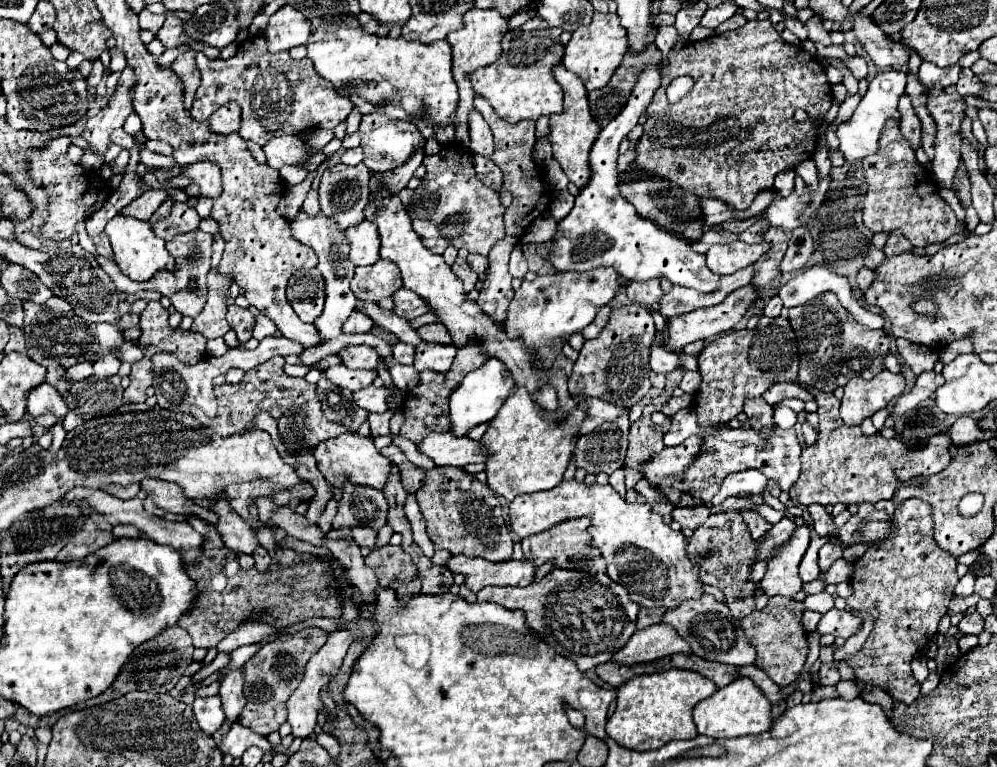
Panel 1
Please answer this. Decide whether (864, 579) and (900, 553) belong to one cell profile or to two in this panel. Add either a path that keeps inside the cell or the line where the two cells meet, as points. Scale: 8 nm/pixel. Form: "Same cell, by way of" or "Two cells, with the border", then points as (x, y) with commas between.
Same cell, by way of (883, 568)

